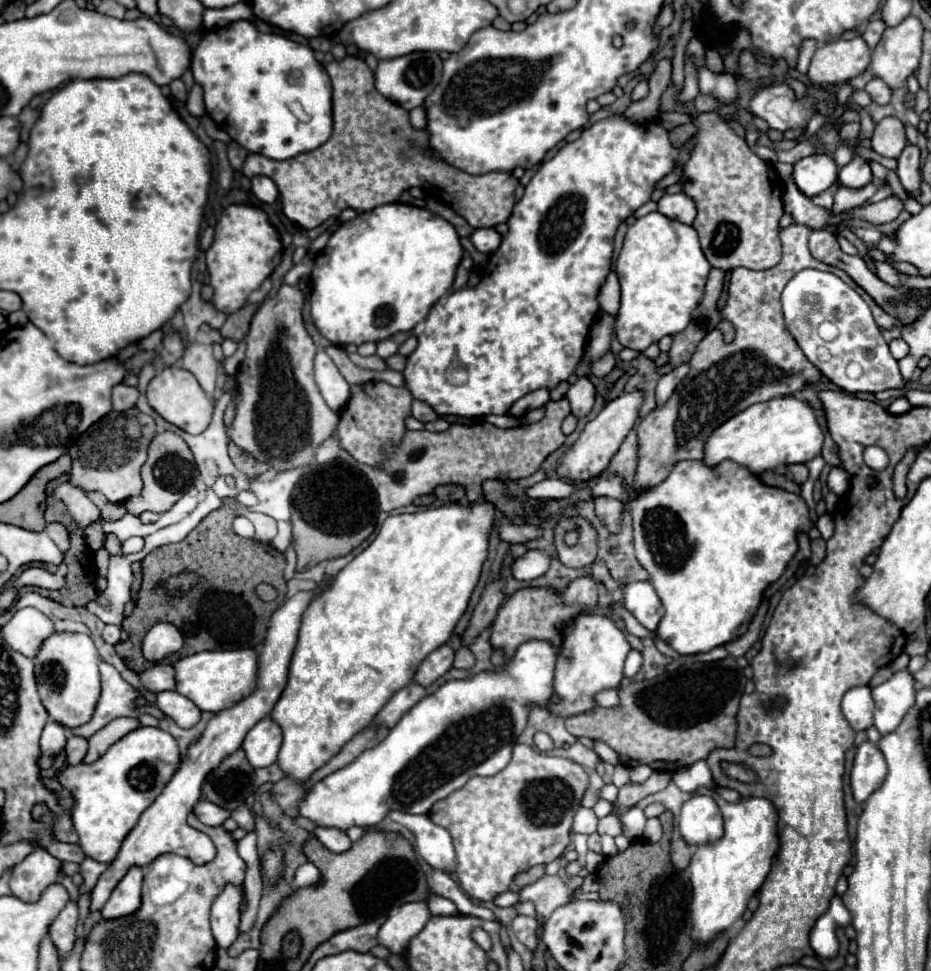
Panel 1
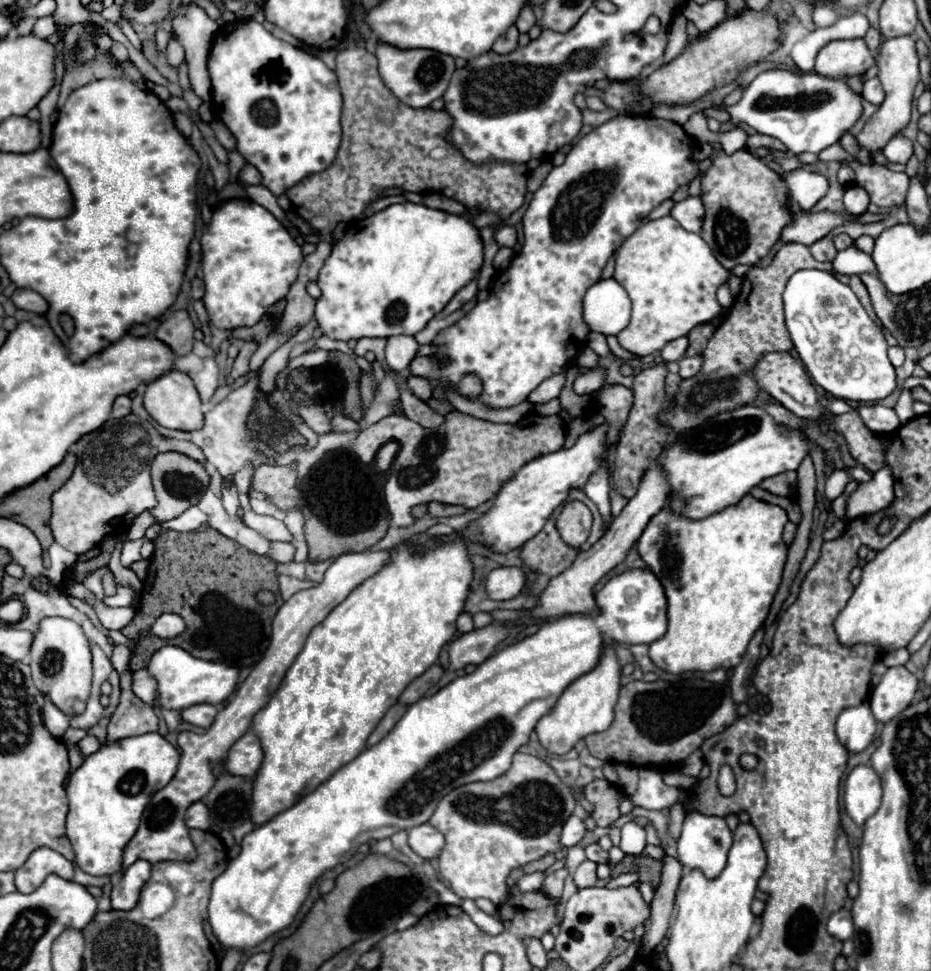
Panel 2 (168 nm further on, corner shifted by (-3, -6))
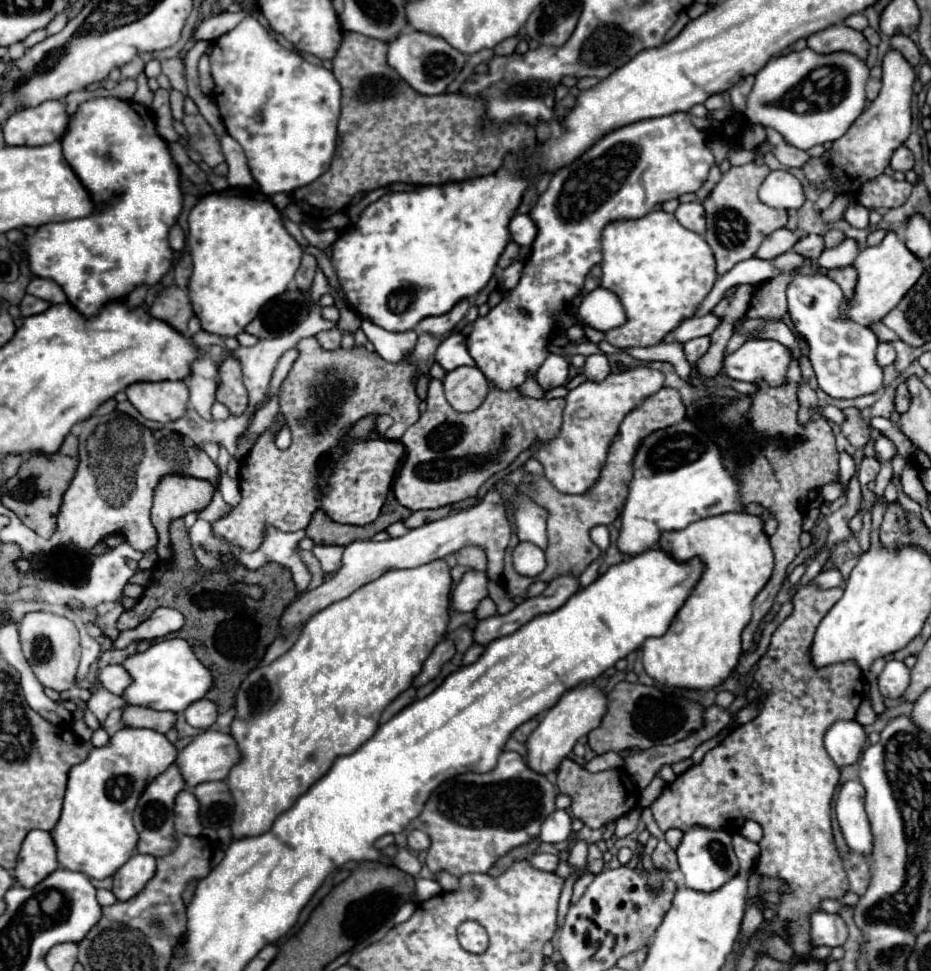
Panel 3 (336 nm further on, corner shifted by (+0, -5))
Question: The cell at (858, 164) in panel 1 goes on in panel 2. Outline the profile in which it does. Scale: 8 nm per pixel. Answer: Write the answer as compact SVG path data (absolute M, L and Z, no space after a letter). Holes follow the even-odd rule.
M851 184L845 188L845 196L843 196L843 204L847 208L849 214L853 216L859 216L867 210L867 204L869 204L869 194L865 192L865 188L857 186L857 184Z

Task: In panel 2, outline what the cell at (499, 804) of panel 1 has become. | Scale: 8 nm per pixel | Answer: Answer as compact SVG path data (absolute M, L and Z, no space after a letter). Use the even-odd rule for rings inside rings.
M517 752L513 756L511 768L503 776L489 782L473 782L451 790L429 818L429 824L443 832L447 840L443 852L437 858L441 878L449 882L451 890L457 892L461 898L487 898L495 906L501 906L509 894L507 876L511 874L511 870L539 860L545 854L555 854L561 850L561 828L565 826L565 820L569 820L569 816L573 814L575 804L577 800L571 786L567 786L547 762L537 756Z

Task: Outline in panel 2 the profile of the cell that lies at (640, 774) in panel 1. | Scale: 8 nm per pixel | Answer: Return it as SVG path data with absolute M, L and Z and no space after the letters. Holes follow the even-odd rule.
M655 768L639 770L639 788L637 794L631 796L635 806L643 806L649 810L663 810L675 804L679 796L677 788L671 788L663 782L661 772Z

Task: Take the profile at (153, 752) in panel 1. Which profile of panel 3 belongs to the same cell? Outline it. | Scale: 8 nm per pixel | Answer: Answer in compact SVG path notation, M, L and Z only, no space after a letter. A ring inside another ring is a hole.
M124 727L110 737L108 745L92 749L92 753L84 763L74 765L68 775L62 815L52 831L58 865L70 871L82 871L92 879L112 877L136 853L138 833L132 823L132 813L142 791L154 777L164 773L176 761L176 757L178 757L178 749L166 739L166 735L154 729Z

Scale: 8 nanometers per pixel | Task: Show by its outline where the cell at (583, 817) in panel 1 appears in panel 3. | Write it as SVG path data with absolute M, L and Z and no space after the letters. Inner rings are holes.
M556 809L552 815L548 815L540 827L540 835L538 839L540 841L546 841L546 843L560 843L560 841L568 841L570 833L572 833L572 827L570 827L572 819L566 811L562 809Z

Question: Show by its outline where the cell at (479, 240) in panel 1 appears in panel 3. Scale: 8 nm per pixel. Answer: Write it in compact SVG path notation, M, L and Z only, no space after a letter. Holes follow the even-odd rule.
M514 215L512 223L510 223L510 233L512 233L512 239L522 245L522 247L528 247L532 245L534 241L534 235L538 233L538 229L534 227L534 221L530 219L530 215Z

